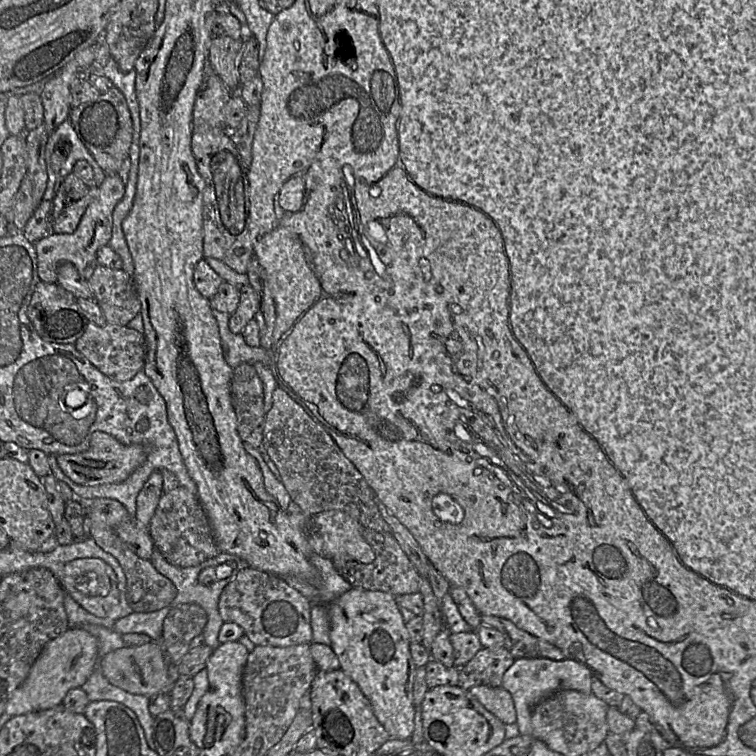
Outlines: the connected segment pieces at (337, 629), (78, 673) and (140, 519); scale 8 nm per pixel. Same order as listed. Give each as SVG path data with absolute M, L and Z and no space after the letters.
M352 588L325 605L330 622L330 646L340 662L340 670L347 674L369 700L374 715L387 731L390 739L409 740L415 728L415 707L412 699L414 671L417 669L410 655L410 641L406 622L395 596L381 591Z
M70 628L49 641L30 672L8 701L3 715L15 716L42 711L60 705L68 691L80 688L98 665L98 641L82 628Z
M154 471L137 496L135 514L130 516L138 526L148 529L163 494L163 476L160 471Z

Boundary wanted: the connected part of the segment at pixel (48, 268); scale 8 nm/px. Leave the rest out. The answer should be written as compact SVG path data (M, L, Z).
M108 174L103 182L97 186L98 195L85 210L77 229L71 233L50 232L48 235L34 243L37 253L37 275L45 283L57 283L57 266L62 261L71 262L81 276L89 279L98 264L97 250L108 245L112 235L113 210L122 199L126 183L117 174Z

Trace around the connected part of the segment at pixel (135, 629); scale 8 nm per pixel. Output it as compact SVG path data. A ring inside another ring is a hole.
M166 606L153 612L133 612L113 622L111 629L120 634L145 634L152 641L158 641L161 638L163 621L170 610L171 607Z

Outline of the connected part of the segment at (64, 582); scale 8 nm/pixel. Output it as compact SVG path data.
M76 559L67 563L59 583L65 593L97 617L105 617L120 602L117 576L101 559Z

